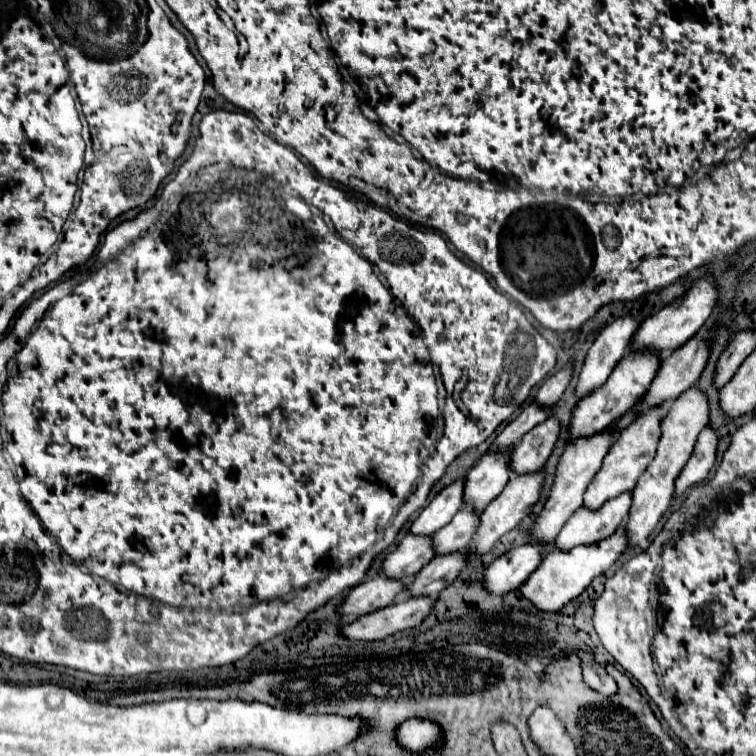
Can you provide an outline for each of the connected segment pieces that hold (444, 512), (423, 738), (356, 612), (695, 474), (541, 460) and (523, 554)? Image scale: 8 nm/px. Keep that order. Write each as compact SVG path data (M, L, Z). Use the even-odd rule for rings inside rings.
M458 478L450 486L446 486L434 500L420 512L420 516L412 524L414 534L434 534L442 526L446 526L454 514L460 510L464 498L464 478Z
M408 720L402 726L398 726L396 734L398 742L412 752L422 752L428 748L428 744L442 742L440 728L428 720Z
M386 576L366 580L358 584L356 588L352 588L344 604L340 606L340 614L342 616L364 616L368 612L386 608L406 590L408 590L408 584L386 578Z
M706 426L700 432L700 438L696 442L696 448L694 448L688 464L684 466L684 470L680 472L680 476L676 480L676 496L680 496L686 488L702 482L708 476L710 468L716 462L716 448L718 448L718 434L714 432L714 428Z
M550 416L546 422L524 434L512 452L512 472L524 474L524 470L532 472L542 468L554 450L558 434L560 420L556 416Z
M526 544L496 558L484 576L484 588L490 594L508 594L522 586L522 582L540 566L542 552L538 546Z

